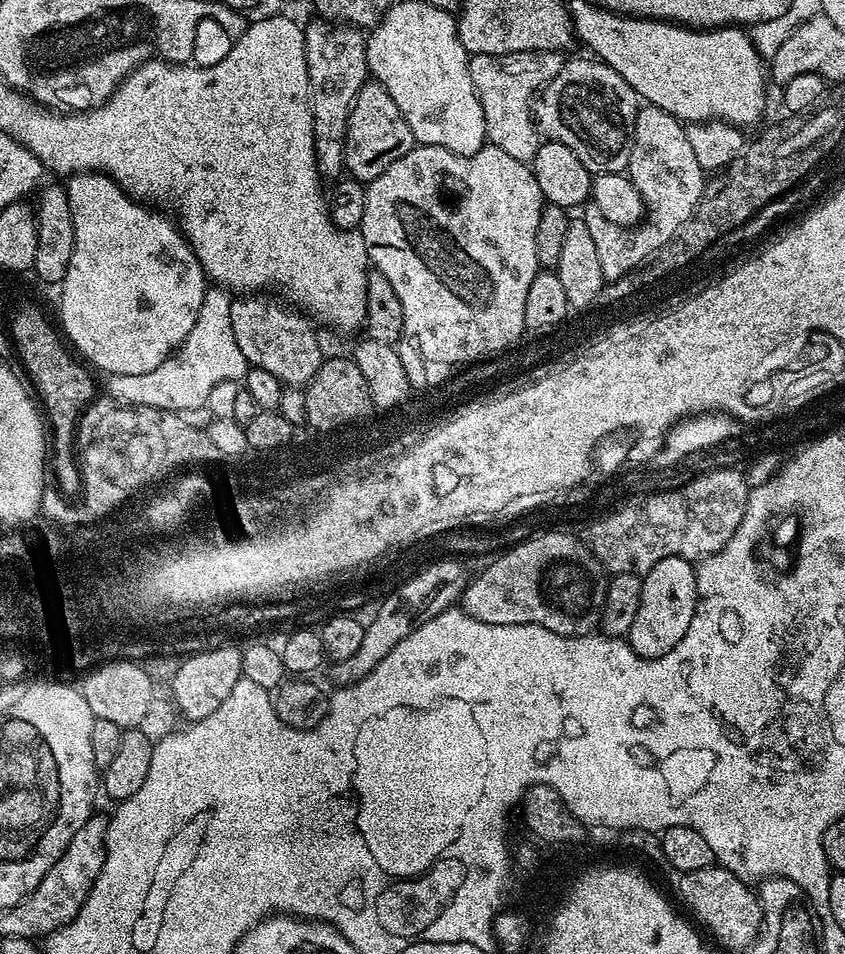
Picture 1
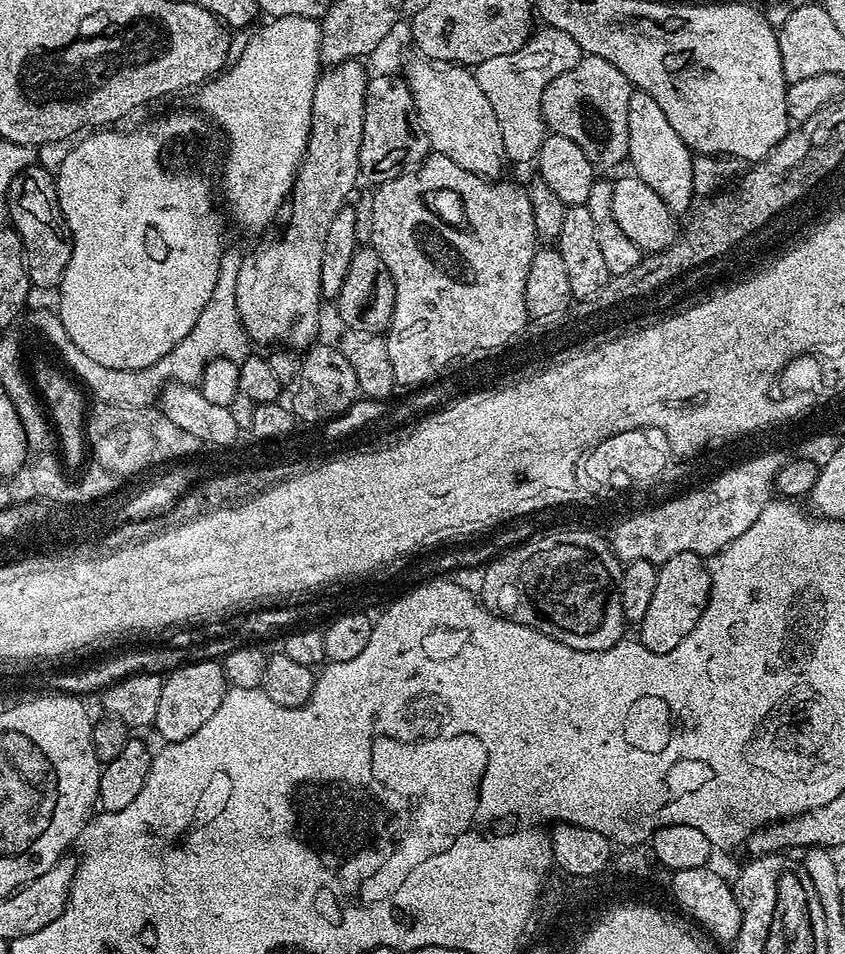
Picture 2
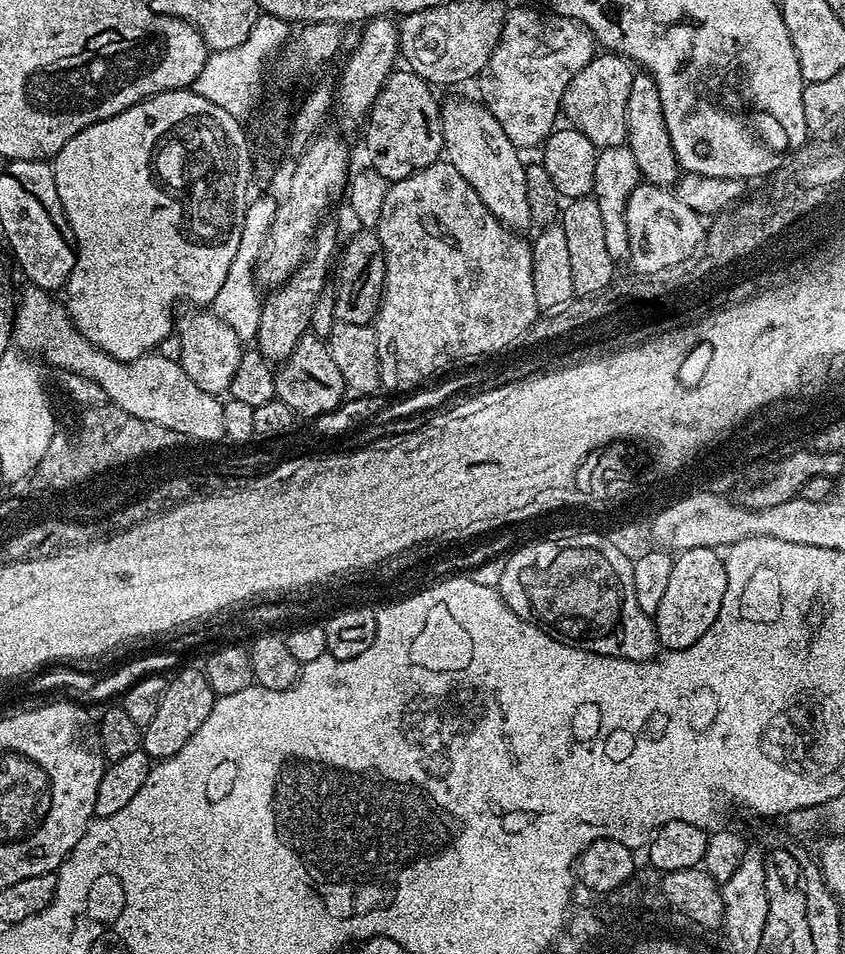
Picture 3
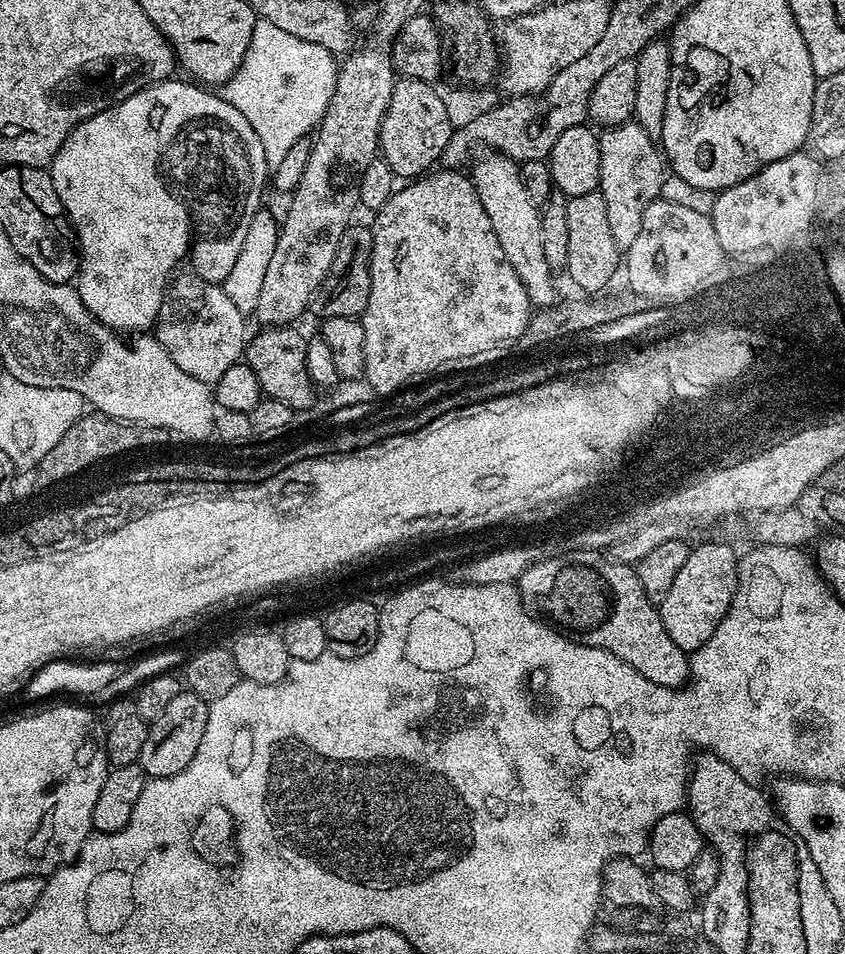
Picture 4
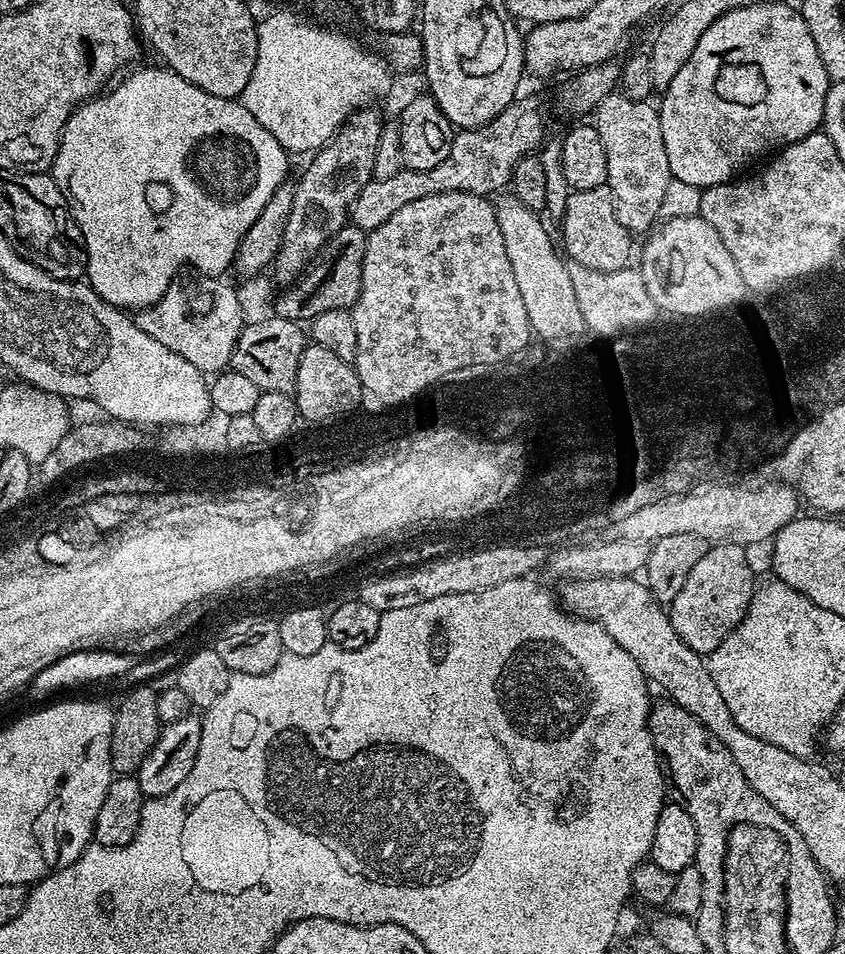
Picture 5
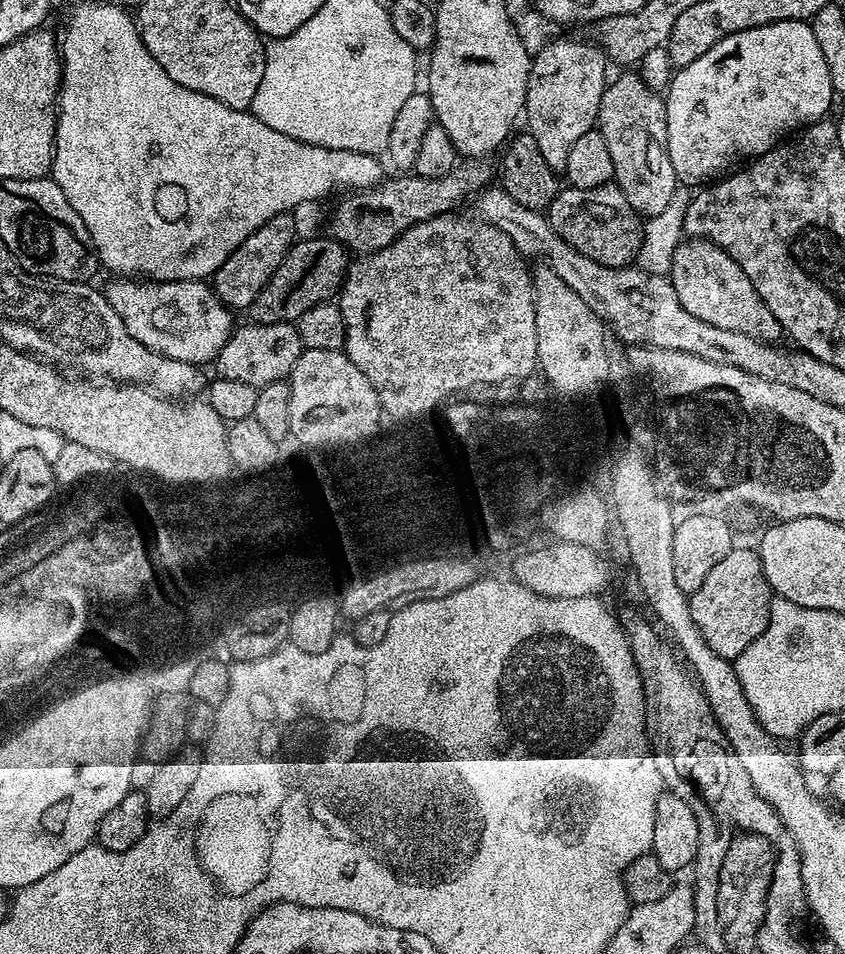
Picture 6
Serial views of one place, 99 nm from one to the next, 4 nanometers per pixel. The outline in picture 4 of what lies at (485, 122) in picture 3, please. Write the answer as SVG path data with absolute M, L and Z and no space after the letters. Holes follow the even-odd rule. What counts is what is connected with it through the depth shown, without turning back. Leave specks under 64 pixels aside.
M488 154L485 160L471 165L470 179L476 187L478 198L482 202L482 210L486 210L486 218L490 218L490 226L494 226L494 234L498 234L498 246L502 246L502 254L518 274L518 278L526 286L526 294L532 299L537 309L547 310L557 303L556 280L550 262L546 262L546 254L542 247L541 209L530 198L526 186L522 186L520 164L508 156Z

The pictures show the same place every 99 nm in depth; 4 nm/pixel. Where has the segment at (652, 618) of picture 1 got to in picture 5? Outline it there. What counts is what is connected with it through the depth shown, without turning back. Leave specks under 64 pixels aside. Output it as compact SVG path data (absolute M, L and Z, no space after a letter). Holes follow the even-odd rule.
M739 544L709 547L702 558L698 558L694 570L686 574L682 588L672 599L667 609L668 617L678 638L682 638L690 650L701 654L712 652L740 625L740 619L744 617L754 591L752 568L744 552L747 551Z

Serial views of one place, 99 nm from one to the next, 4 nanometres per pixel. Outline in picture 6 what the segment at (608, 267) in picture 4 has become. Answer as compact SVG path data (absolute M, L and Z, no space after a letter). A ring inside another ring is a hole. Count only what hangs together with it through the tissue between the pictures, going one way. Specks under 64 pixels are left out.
M615 183L597 188L561 187L546 215L554 231L574 246L574 250L586 254L586 258L611 268L622 268L635 261L636 251L640 248L642 220Z

